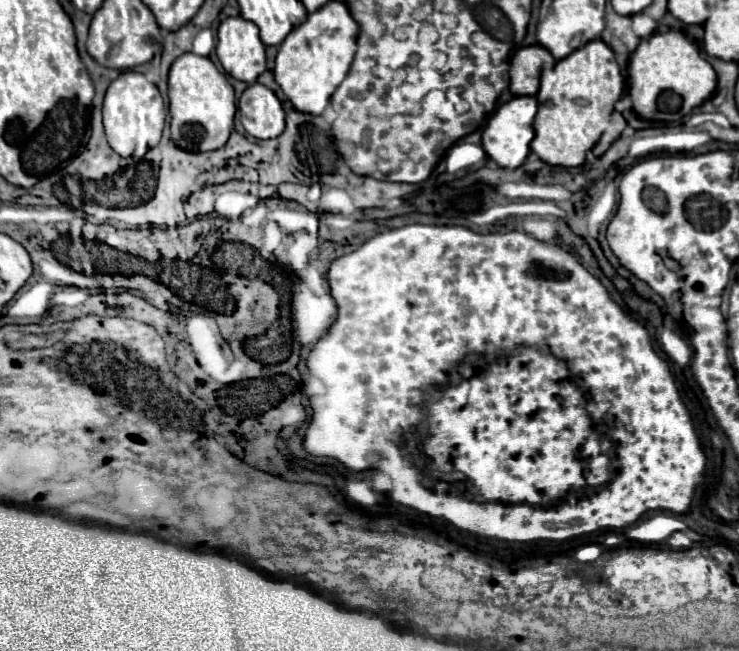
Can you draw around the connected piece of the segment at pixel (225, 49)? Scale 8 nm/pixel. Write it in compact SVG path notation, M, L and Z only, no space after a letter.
M242 16L220 22L216 54L222 68L232 78L246 84L254 84L266 70L264 44L258 36L258 28L254 22L248 22Z

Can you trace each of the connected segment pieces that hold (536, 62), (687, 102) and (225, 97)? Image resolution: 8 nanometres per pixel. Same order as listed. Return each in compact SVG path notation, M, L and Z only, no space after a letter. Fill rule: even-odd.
M524 46L510 60L510 90L516 96L536 96L540 72L552 54L542 46Z
M680 30L654 32L650 38L640 40L638 50L630 56L628 70L628 94L632 98L632 108L638 116L646 120L662 120L662 122L678 122L682 116L690 114L694 108L710 100L716 90L716 72L708 60L700 56L698 46ZM664 90L672 90L682 96L682 106L678 114L660 112L658 96Z
M182 54L174 60L168 78L168 98L170 98L170 128L176 146L190 152L208 152L222 148L234 126L236 98L234 88L224 74L212 64L210 58L198 54Z

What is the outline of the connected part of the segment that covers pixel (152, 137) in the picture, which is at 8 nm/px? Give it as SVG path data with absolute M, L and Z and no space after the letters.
M126 70L108 86L104 98L104 128L108 144L120 156L142 158L150 148L154 148L160 142L164 118L166 118L164 100L158 88L152 82L148 82L144 74Z

